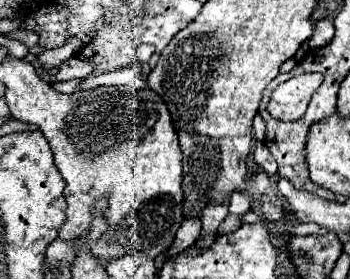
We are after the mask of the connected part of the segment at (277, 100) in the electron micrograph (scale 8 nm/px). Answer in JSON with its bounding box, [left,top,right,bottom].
[267,73,321,121]

